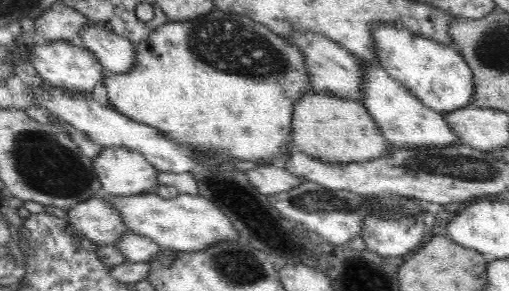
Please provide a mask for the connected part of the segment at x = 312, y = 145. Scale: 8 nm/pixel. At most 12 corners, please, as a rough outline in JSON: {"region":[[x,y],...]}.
{"region":[[316,92],[292,107],[292,151],[324,163],[384,157],[364,104]]}

